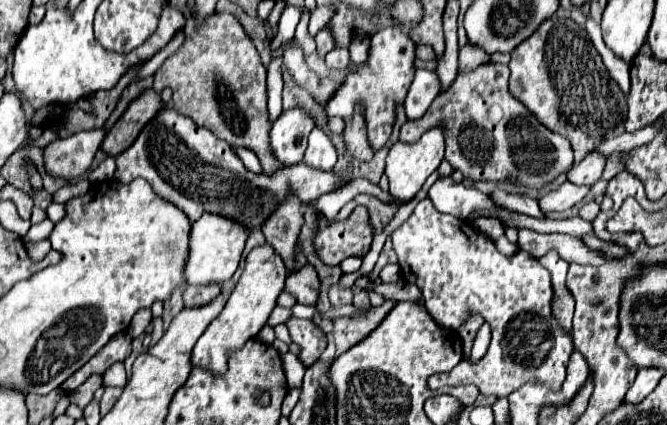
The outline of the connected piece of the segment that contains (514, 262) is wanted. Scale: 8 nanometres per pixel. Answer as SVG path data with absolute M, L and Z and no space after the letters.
M420 199L412 215L392 233L392 247L398 255L402 277L408 283L418 285L426 301L424 307L438 325L460 327L470 313L480 313L492 327L492 343L486 355L478 363L464 359L452 371L432 375L428 379L430 389L440 389L444 385L476 385L484 395L506 397L516 389L516 385L524 385L528 381L542 381L546 385L564 381L574 343L570 333L562 331L560 323L550 313L550 299L554 299L550 273L532 255L526 255L526 251L518 251L510 257L498 253L492 240L478 235L466 221L436 211L430 199Z

